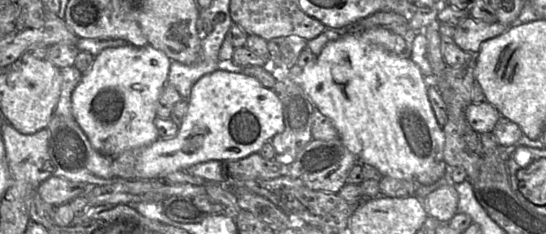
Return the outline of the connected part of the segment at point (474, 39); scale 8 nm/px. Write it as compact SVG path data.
M467 16L456 25L453 41L462 50L477 54L483 42L501 35L510 26L499 21L486 23Z

